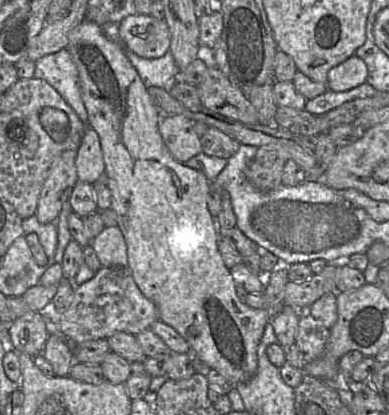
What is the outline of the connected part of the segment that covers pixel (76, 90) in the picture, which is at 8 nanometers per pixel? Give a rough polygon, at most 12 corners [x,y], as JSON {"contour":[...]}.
{"contour":[[67,49],[35,61],[47,81],[85,124],[79,74]]}

